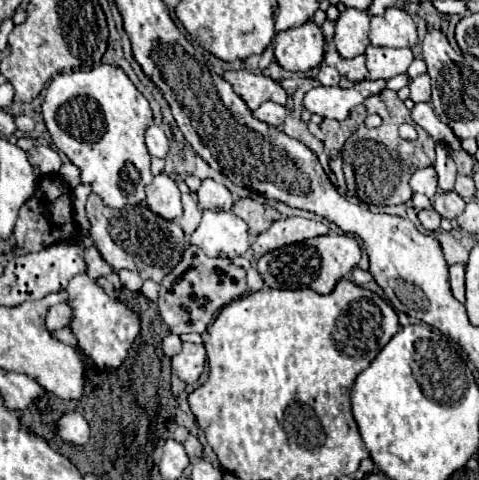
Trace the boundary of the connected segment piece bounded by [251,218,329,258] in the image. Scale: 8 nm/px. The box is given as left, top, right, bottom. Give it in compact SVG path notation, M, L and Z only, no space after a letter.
M281 218L273 222L263 234L259 234L253 242L255 258L263 256L269 250L281 248L285 244L303 242L307 238L323 236L329 232L329 226L321 220L307 220L307 218Z

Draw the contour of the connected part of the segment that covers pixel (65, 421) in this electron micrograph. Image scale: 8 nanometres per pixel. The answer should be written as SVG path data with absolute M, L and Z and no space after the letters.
M67 412L59 418L57 434L73 444L85 444L89 440L89 424L77 412Z

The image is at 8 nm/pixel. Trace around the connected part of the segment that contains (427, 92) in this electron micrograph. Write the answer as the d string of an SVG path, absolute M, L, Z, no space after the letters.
M421 74L417 76L415 80L409 82L409 88L411 88L411 100L417 104L417 102L429 102L431 100L431 84L429 84L429 76L427 74Z

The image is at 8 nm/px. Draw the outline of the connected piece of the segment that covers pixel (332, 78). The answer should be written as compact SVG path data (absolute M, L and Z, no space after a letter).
M321 64L321 70L319 70L317 78L319 78L319 82L321 82L323 86L337 86L341 76L339 76L339 72L337 72L335 68L331 68L331 66L327 66L327 64Z

